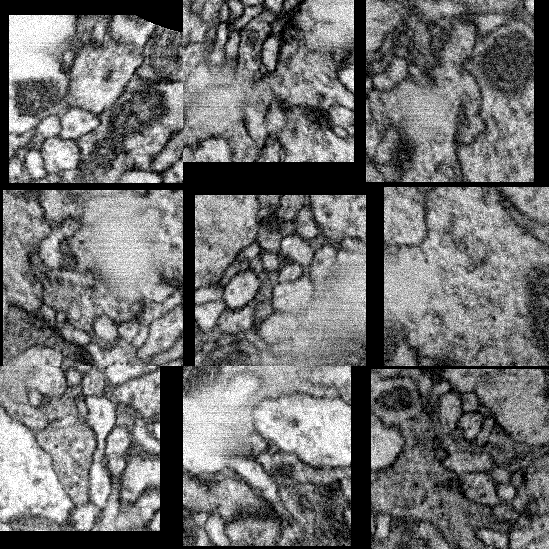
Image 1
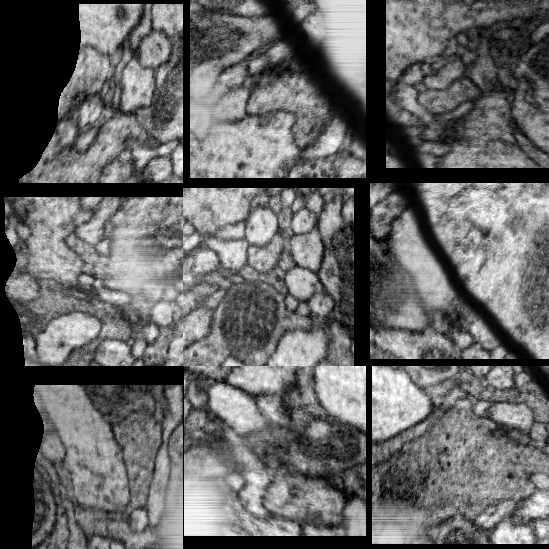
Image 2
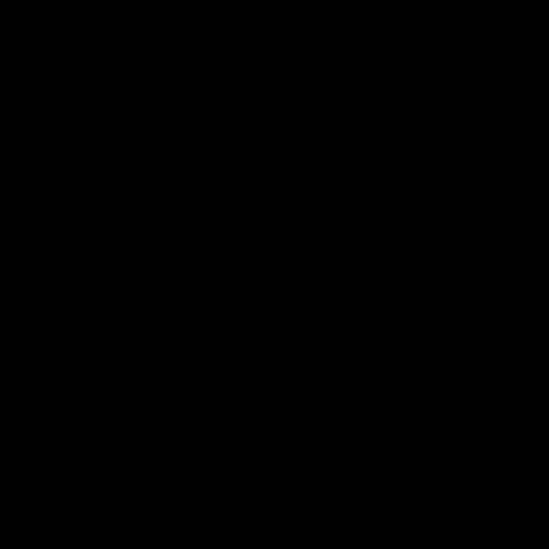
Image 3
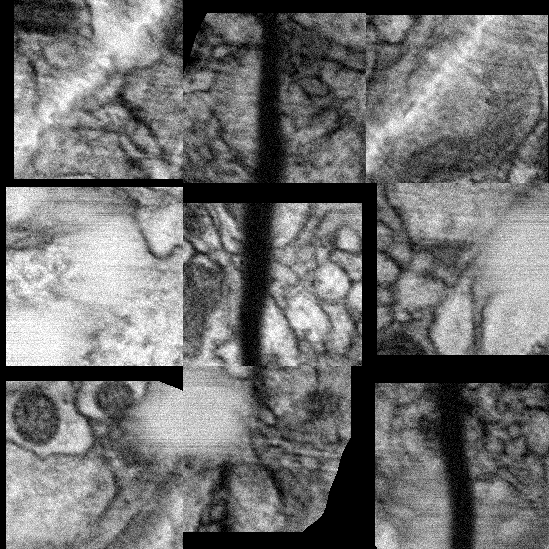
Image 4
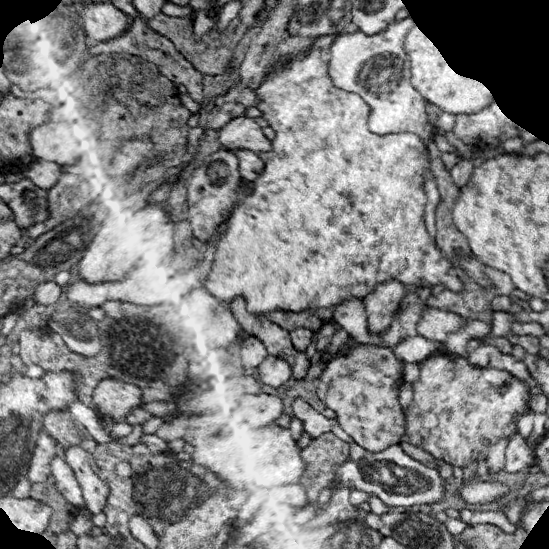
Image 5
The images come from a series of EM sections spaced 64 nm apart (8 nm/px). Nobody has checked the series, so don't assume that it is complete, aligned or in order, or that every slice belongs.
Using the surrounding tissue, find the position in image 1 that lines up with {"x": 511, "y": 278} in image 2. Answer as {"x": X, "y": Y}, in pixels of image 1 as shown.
{"x": 529, "y": 320}

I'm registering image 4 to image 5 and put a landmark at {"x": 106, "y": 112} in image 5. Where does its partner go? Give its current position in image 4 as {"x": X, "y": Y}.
{"x": 483, "y": 118}

